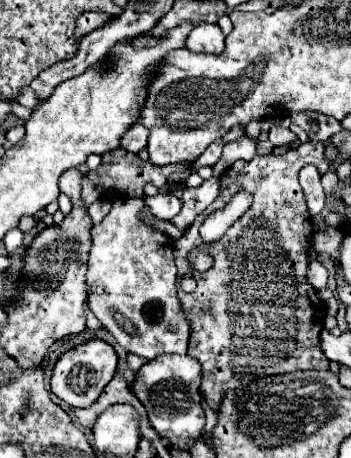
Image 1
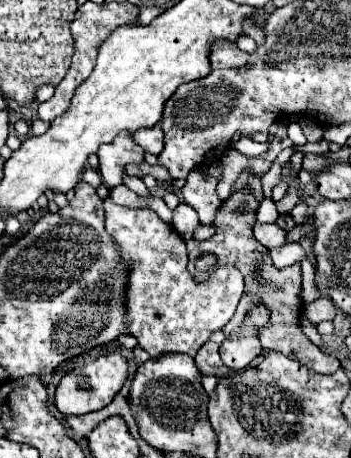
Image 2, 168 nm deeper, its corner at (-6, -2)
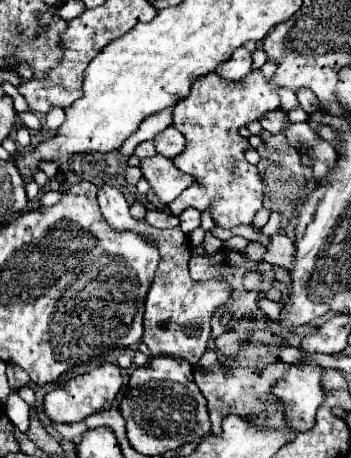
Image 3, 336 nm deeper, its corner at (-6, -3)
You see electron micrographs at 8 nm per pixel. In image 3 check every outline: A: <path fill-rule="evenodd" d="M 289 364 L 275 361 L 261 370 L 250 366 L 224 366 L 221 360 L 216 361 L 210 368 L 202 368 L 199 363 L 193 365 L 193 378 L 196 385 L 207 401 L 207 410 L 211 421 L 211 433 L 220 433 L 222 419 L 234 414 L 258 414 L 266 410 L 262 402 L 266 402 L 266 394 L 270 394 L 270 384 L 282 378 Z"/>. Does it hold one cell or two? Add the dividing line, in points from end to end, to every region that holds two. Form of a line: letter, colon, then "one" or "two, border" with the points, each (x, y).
A: one

